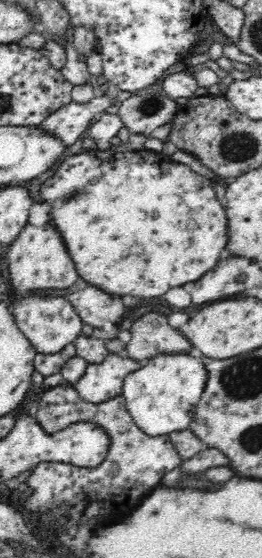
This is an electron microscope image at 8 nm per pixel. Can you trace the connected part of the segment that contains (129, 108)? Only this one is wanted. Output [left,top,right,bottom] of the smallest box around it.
[118,87,179,136]

